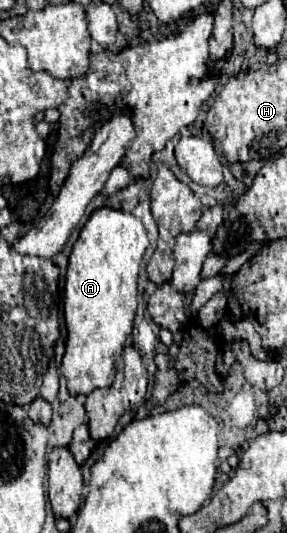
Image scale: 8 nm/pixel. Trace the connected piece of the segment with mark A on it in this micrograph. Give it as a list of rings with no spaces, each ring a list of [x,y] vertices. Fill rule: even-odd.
[[[99,208],[83,226],[79,240],[69,254],[65,282],[65,324],[67,340],[61,372],[71,396],[89,394],[97,386],[109,388],[115,380],[115,352],[129,344],[137,310],[137,272],[149,246],[147,232],[133,214],[113,208]]]

